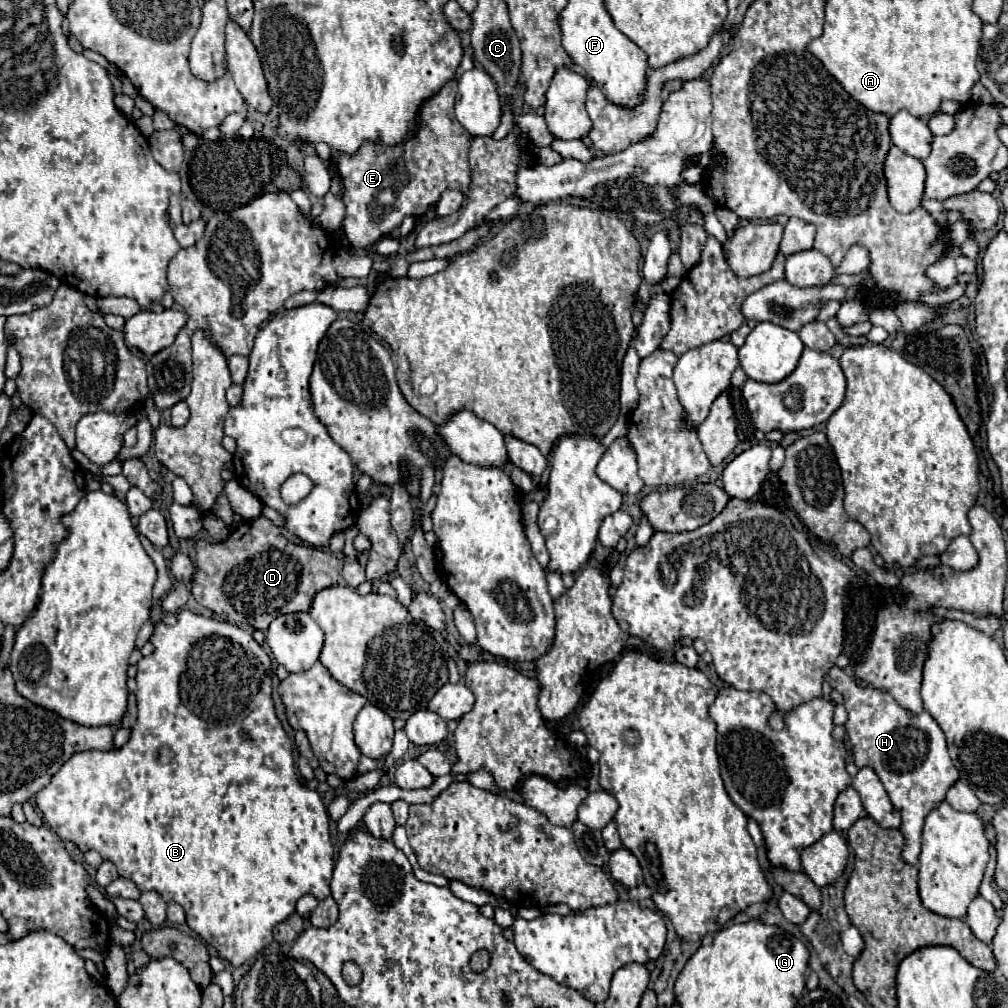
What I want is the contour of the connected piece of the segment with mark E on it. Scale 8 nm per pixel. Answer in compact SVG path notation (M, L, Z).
M452 80L420 108L418 132L410 140L394 148L364 142L354 156L336 156L336 172L342 178L346 192L342 198L346 204L342 230L354 248L366 250L374 246L380 238L388 236L396 226L400 226L402 218L408 214L426 214L428 208L436 206L442 192L466 192L470 186L468 148L472 136L456 120L454 104L456 82Z

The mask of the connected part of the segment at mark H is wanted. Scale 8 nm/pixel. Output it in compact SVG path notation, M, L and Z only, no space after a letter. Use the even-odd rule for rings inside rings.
M834 666L828 672L828 682L844 696L848 712L848 740L858 768L872 766L880 776L892 804L902 814L900 832L906 838L904 860L916 864L922 846L922 824L930 810L944 802L948 788L958 780L958 770L946 750L946 738L938 722L928 714L914 714L902 708L886 690L860 686L842 668Z

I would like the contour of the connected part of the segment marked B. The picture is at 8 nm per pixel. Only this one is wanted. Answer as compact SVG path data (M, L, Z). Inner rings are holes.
M182 610L174 626L166 626L160 622L150 640L154 644L154 652L138 662L138 674L136 674L138 722L132 728L132 738L128 740L128 744L110 752L76 752L52 776L50 784L36 794L36 804L42 810L48 826L62 840L74 842L82 852L88 852L88 850L100 852L104 860L110 860L118 868L118 874L122 878L136 882L140 892L156 890L164 896L166 902L178 902L186 910L186 924L190 926L190 930L194 930L202 940L212 944L218 950L218 954L224 960L228 960L232 966L242 966L246 960L256 956L264 946L272 944L274 926L294 914L298 898L302 898L304 894L312 894L318 900L330 896L334 848L328 834L328 814L318 792L308 790L306 784L300 780L300 774L296 778L292 744L280 720L276 718L274 704L272 704L270 656L252 638L250 632L244 632L228 622L218 622L212 618L198 616L190 610ZM164 744L170 746L174 752L172 762L166 766L158 762L158 750ZM266 756L272 762L276 762L276 768L266 766Z

